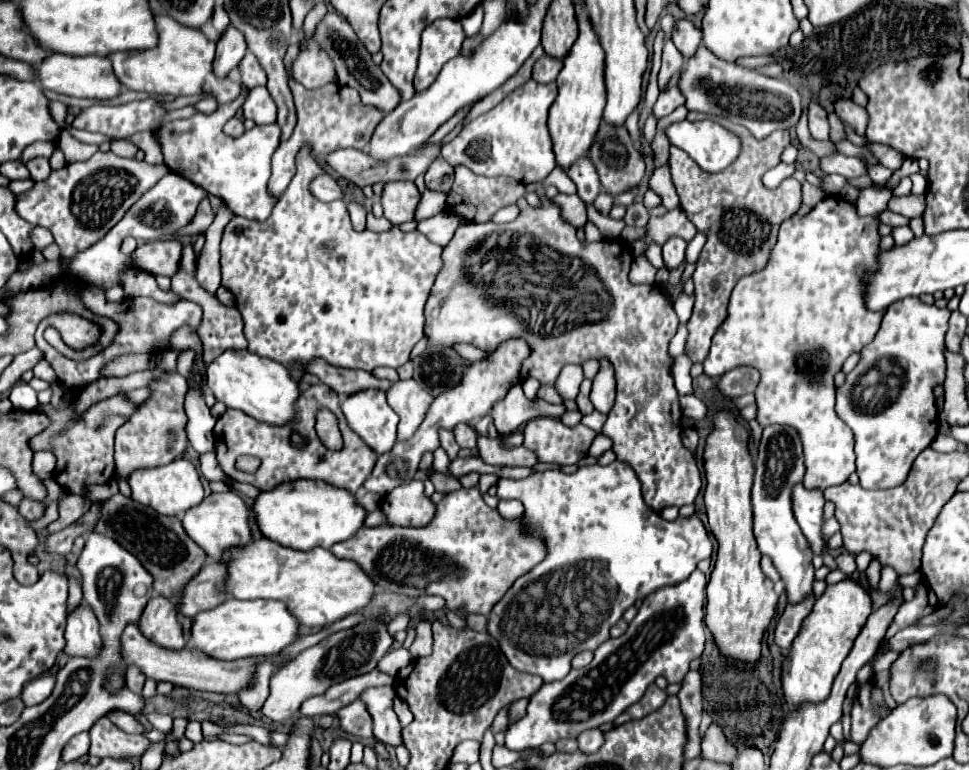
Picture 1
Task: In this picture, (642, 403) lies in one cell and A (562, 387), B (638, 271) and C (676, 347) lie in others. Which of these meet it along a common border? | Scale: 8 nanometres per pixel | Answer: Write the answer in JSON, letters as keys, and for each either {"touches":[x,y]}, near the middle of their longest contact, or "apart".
{"A":{"touches":[558,376]},"B":{"touches":[631,280]},"C":{"touches":[669,342]}}

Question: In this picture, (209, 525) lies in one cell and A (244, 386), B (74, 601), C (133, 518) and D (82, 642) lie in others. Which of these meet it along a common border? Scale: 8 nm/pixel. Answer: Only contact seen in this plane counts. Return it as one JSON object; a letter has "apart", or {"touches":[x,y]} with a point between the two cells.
{"A":"apart","B":"apart","C":{"touches":[192,539]},"D":"apart"}

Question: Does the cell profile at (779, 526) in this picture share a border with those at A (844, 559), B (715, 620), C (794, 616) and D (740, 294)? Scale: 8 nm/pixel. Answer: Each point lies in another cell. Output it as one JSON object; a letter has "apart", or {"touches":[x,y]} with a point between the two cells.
{"A":"apart","B":{"touches":[751,511]},"C":{"touches":[801,602]},"D":{"touches":[800,442]}}

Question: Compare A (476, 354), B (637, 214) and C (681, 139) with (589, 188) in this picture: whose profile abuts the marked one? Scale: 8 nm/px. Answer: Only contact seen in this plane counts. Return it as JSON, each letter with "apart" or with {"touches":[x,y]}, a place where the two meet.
{"A":"apart","B":"apart","C":"apart"}

